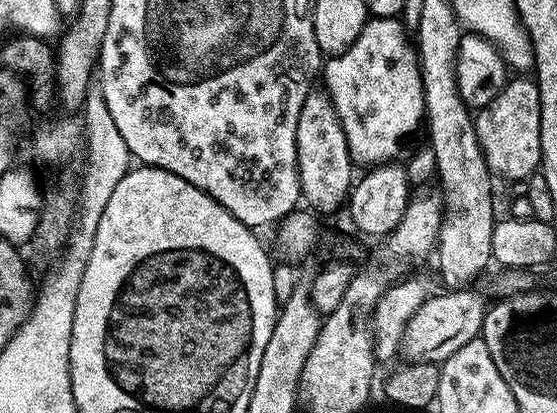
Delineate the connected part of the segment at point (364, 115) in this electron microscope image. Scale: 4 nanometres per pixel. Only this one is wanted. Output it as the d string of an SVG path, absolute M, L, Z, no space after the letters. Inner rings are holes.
M382 17L368 18L365 25L362 26L361 33L358 34L358 38L354 39L354 44L350 46L345 53L338 54L337 56L329 56L323 61L322 64L322 80L324 76L324 84L322 84L323 91L327 92L328 97L332 99L332 105L334 110L338 114L340 119L340 125L344 131L346 142L348 143L348 154L352 159L353 165L360 166L379 166L387 164L389 162L399 161L401 158L400 151L404 148L404 143L415 134L416 131L421 131L422 125L425 123L424 118L424 87L422 86L422 78L420 77L420 66L418 63L418 57L416 55L416 49L410 43L406 37L406 29L397 17Z

